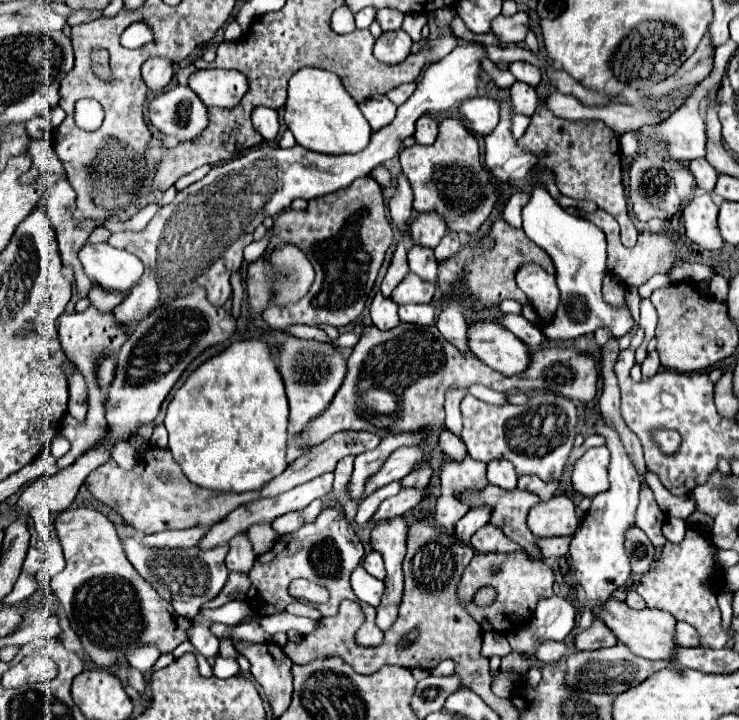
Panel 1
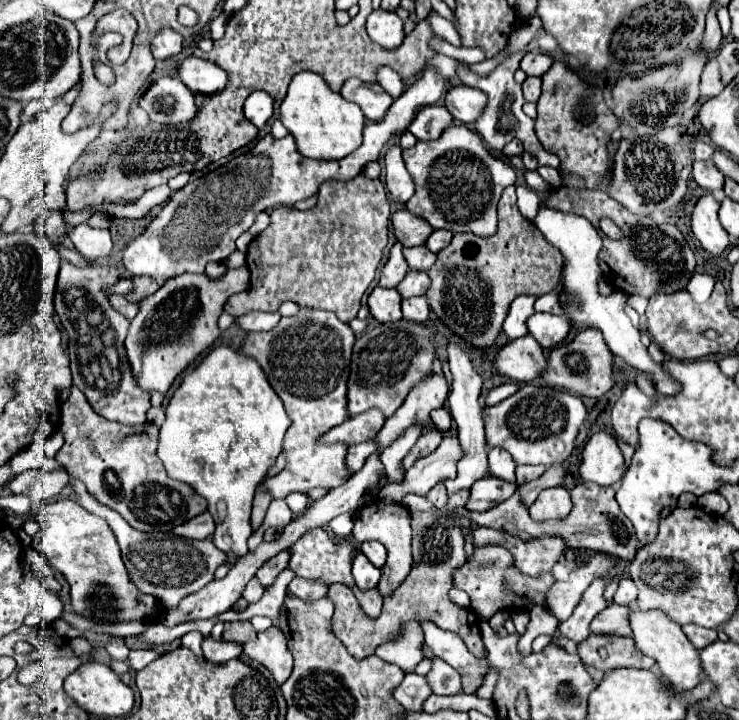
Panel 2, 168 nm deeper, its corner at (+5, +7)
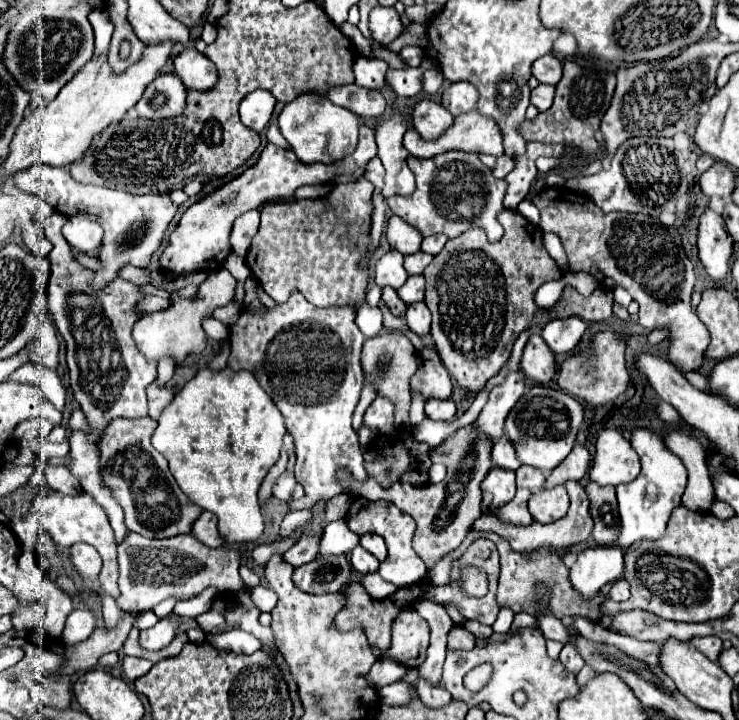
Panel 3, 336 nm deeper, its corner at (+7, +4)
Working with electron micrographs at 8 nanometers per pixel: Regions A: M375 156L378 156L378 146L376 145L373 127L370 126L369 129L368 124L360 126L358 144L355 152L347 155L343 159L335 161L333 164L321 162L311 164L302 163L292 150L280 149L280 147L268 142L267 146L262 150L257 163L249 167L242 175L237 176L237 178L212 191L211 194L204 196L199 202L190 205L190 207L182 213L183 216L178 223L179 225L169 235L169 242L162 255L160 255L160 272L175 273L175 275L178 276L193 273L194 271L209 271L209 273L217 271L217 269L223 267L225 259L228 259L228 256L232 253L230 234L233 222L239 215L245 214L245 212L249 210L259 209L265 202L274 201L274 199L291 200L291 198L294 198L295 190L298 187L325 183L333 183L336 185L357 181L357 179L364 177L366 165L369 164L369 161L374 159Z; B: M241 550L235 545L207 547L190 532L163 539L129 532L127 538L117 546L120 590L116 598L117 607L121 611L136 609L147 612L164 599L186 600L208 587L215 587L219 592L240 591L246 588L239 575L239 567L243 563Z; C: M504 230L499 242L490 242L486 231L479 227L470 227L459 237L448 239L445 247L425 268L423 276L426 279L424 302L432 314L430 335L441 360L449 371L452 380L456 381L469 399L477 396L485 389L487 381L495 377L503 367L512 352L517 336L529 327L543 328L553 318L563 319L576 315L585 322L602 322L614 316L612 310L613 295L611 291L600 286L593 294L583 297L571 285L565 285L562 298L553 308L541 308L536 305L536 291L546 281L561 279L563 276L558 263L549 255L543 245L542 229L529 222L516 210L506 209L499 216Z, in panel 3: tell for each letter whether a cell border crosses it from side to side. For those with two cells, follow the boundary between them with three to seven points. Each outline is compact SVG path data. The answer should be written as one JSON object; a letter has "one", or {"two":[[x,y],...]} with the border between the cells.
{"A":"one","B":"one","C":"one"}

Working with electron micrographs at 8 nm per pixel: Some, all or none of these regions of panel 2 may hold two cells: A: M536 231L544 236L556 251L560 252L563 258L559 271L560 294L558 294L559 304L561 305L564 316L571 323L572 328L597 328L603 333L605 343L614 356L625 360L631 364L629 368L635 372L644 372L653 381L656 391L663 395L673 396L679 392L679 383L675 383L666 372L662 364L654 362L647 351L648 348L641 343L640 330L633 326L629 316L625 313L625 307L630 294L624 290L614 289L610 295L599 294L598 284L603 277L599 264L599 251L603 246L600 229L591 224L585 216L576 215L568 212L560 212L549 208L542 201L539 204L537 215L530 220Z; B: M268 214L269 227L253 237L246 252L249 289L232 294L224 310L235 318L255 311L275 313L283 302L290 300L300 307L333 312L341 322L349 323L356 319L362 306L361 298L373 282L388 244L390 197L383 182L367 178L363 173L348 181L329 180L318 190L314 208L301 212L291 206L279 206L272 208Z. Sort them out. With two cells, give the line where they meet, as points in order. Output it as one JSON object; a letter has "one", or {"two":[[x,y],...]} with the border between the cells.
{"A":"one","B":"one"}

